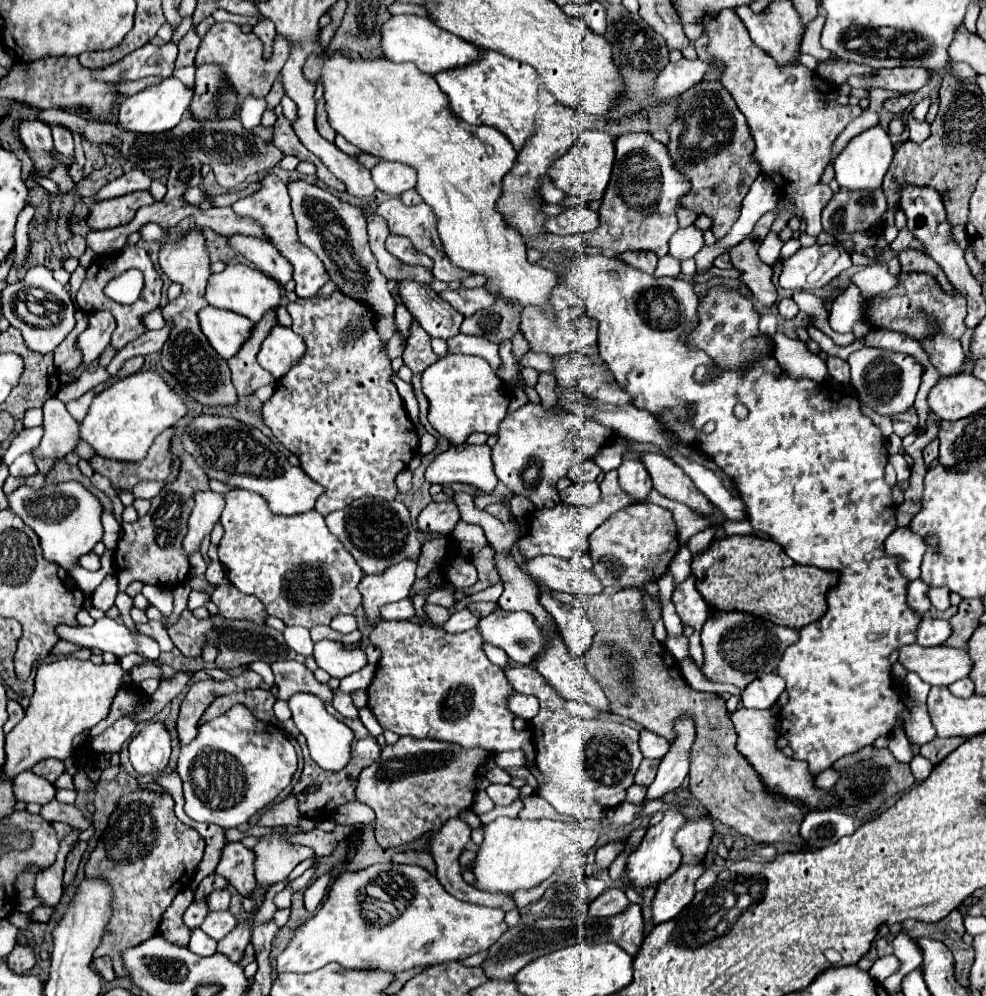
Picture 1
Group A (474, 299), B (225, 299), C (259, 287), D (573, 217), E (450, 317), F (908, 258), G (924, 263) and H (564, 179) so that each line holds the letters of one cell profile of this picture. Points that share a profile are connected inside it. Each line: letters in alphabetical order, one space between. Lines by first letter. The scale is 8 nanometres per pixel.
A
B C
D
E
F G
H

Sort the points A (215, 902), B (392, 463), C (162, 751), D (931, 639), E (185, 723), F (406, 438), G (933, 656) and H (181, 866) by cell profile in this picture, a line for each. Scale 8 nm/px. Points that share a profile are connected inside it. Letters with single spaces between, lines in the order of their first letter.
A
B F
C
D
E
G
H

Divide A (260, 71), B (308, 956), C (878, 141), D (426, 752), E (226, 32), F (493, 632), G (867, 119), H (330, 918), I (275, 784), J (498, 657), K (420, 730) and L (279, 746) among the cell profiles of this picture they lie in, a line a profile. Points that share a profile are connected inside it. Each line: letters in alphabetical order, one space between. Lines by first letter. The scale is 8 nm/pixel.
A E
B H
C
D
F
G
I L
J
K

